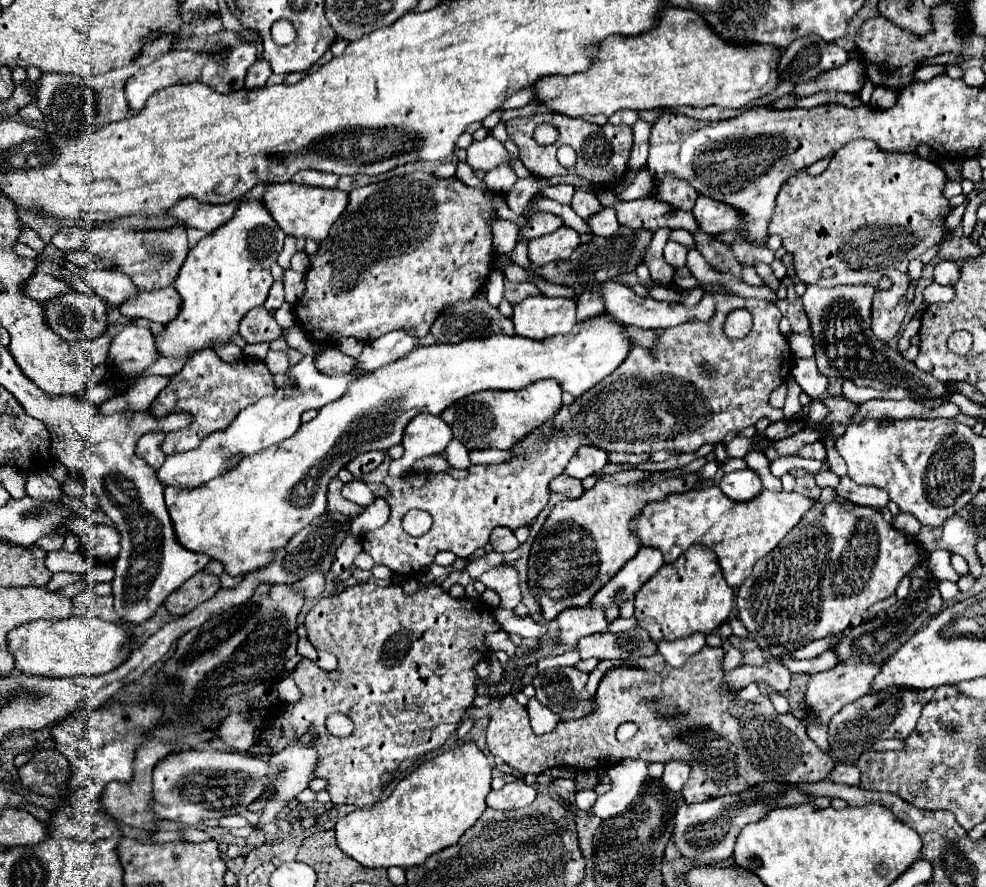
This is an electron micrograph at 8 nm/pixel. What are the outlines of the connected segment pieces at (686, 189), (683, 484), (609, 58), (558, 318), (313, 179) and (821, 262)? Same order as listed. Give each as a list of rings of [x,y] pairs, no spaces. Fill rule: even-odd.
[[[665,176],[661,180],[654,179],[649,196],[659,202],[669,202],[673,208],[679,210],[693,210],[699,194],[687,181],[675,180],[675,176]]]
[[[683,474],[683,476],[655,476],[653,480],[645,480],[639,484],[623,486],[619,482],[607,482],[601,480],[597,482],[591,490],[587,490],[581,498],[577,500],[561,500],[555,504],[551,510],[549,518],[545,520],[539,538],[533,542],[531,548],[531,558],[529,558],[529,586],[535,590],[535,598],[543,606],[543,616],[545,620],[557,618],[565,608],[581,608],[589,606],[593,594],[607,584],[619,570],[621,566],[631,560],[639,546],[639,540],[629,532],[629,522],[645,504],[651,500],[663,500],[671,492],[687,492],[699,484],[699,474]]]
[[[669,6],[669,8],[663,8],[661,10],[659,24],[653,30],[641,34],[641,36],[607,36],[599,44],[599,52],[593,58],[593,64],[589,66],[587,72],[583,72],[583,74],[571,74],[571,76],[545,76],[545,78],[537,80],[537,84],[533,84],[533,90],[535,90],[533,100],[539,102],[539,104],[543,104],[543,106],[547,106],[551,112],[557,112],[557,114],[563,114],[563,116],[569,116],[569,118],[581,118],[581,116],[587,116],[587,114],[605,114],[605,116],[611,116],[611,114],[615,114],[617,110],[623,110],[623,108],[625,110],[635,110],[635,112],[639,112],[639,110],[653,110],[653,108],[675,108],[675,106],[743,108],[749,102],[753,102],[753,100],[757,100],[757,98],[773,92],[777,86],[779,86],[779,76],[777,76],[777,48],[763,46],[763,44],[755,44],[755,46],[747,46],[747,48],[735,46],[735,44],[727,44],[727,42],[723,42],[707,26],[707,22],[699,14],[695,14],[695,12],[687,10],[687,8],[673,8],[673,6]]]
[[[531,296],[519,302],[511,316],[517,336],[543,340],[557,334],[569,334],[575,326],[575,300]]]
[[[301,170],[297,176],[293,176],[293,182],[307,184],[307,186],[321,186],[321,188],[335,188],[339,176],[327,174],[327,172],[313,172],[313,170]]]
[[[853,140],[853,142],[849,142],[847,146],[843,146],[843,148],[835,154],[835,158],[831,160],[831,164],[827,166],[827,170],[825,170],[823,174],[819,174],[819,176],[809,176],[805,170],[801,170],[801,172],[797,172],[797,174],[793,174],[793,176],[789,178],[789,182],[785,182],[785,184],[781,186],[781,192],[779,192],[777,200],[775,200],[775,212],[773,212],[771,220],[769,220],[769,234],[779,234],[779,236],[783,238],[783,248],[785,248],[787,254],[793,256],[795,272],[797,272],[799,280],[805,282],[805,284],[817,284],[817,286],[871,284],[871,286],[875,286],[875,298],[873,298],[873,310],[871,310],[873,332],[875,332],[875,336],[877,336],[879,340],[889,342],[891,338],[895,338],[895,336],[899,334],[901,324],[903,324],[903,318],[905,318],[905,314],[907,314],[907,310],[909,310],[909,302],[905,300],[907,286],[909,286],[909,276],[907,276],[907,266],[909,266],[909,262],[911,262],[913,258],[919,258],[925,250],[929,250],[929,248],[933,248],[933,246],[939,246],[943,240],[947,240],[947,238],[951,236],[951,230],[945,226],[945,218],[947,218],[947,214],[951,212],[949,200],[947,200],[945,194],[943,194],[945,182],[947,182],[945,172],[943,172],[935,162],[931,162],[931,160],[927,160],[927,158],[921,158],[921,156],[917,156],[917,154],[913,154],[913,152],[891,152],[891,154],[887,152],[887,154],[885,154],[885,152],[879,150],[871,140]],[[825,268],[831,268],[831,270],[835,272],[835,276],[833,276],[833,278],[823,278],[821,272],[823,272]],[[881,278],[889,278],[893,286],[891,286],[889,290],[881,290],[881,288],[879,288],[879,280],[881,280]]]

